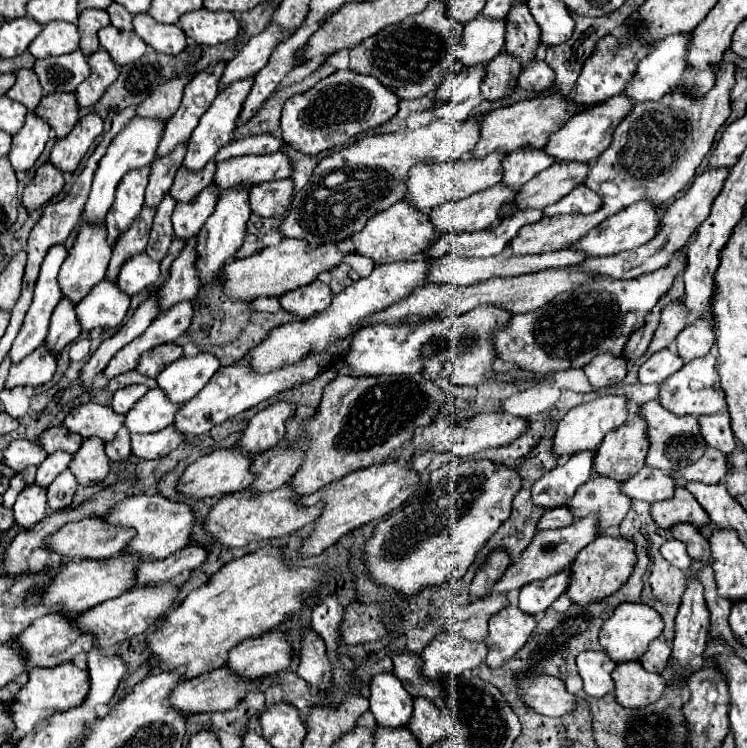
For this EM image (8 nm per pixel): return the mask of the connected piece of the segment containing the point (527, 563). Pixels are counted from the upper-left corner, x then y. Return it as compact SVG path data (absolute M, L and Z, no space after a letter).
M582 518L582 520L576 520L572 522L570 526L566 528L558 528L558 530L544 530L544 532L538 532L532 542L528 544L528 548L522 552L520 560L510 564L506 568L506 572L502 574L502 578L492 586L490 594L498 594L498 592L510 592L510 590L518 590L526 584L530 584L532 580L542 580L542 578L548 578L550 574L556 574L560 572L564 566L572 564L576 554L588 546L594 538L598 538L600 532L596 530L596 518Z

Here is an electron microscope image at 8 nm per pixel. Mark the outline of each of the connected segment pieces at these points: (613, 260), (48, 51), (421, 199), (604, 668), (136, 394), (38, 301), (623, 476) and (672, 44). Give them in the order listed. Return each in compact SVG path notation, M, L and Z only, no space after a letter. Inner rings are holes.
M706 170L702 176L694 178L692 186L686 190L684 196L680 196L678 200L674 200L666 212L664 212L664 218L662 218L662 228L658 232L658 236L650 242L646 242L644 246L636 248L636 250L630 250L630 252L622 252L622 254L612 254L612 256L598 256L598 258L588 258L584 260L578 268L582 272L590 272L594 276L606 276L606 278L640 278L648 272L654 272L658 268L664 268L672 256L684 248L690 240L690 236L698 230L698 226L708 218L710 214L710 206L714 202L714 198L720 194L722 186L724 186L724 180L728 178L730 170Z
M52 20L32 40L28 52L32 52L34 58L70 54L70 52L78 50L78 40L80 40L80 36L78 36L76 24L64 22L64 20Z
M492 154L492 158L484 158L482 162L468 160L468 162L442 162L442 164L420 164L410 168L406 180L406 202L416 210L428 210L440 206L450 200L468 198L480 190L492 188L500 182L500 162L504 154Z
M580 652L576 656L578 672L584 680L584 692L594 698L602 698L614 690L612 670L616 664L604 652Z
M128 386L128 388L116 390L112 400L112 410L118 414L126 414L146 392L148 392L146 386Z
M56 244L48 250L44 262L42 262L42 270L40 270L40 278L36 282L36 290L34 290L34 300L32 300L32 306L28 308L26 312L26 318L24 318L24 326L20 330L20 334L16 336L14 344L12 344L12 350L10 350L10 358L12 362L20 362L22 358L26 358L30 352L34 352L48 336L48 326L50 326L50 316L52 316L52 310L56 308L58 300L62 298L62 292L60 292L60 286L58 286L58 272L60 272L60 266L62 262L66 260L68 256L68 250L64 244Z
M636 414L616 432L608 434L594 454L592 474L626 482L644 466L648 438L644 438L644 422Z
M676 34L676 36L668 36L668 38L664 38L664 42L658 42L656 46L652 46L650 52L640 60L638 70L634 72L632 80L628 82L626 96L634 104L638 104L638 102L646 102L646 100L660 100L662 96L670 94L682 82L682 76L688 68L688 64L684 62L688 42L690 42L690 36Z

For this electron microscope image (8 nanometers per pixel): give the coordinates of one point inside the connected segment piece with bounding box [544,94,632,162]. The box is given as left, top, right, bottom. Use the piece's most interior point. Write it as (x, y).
(584, 137)

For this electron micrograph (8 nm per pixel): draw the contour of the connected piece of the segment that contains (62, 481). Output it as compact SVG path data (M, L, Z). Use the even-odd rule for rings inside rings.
M64 470L46 490L48 490L48 508L50 510L60 510L70 506L74 492L78 488L78 482L70 470Z

